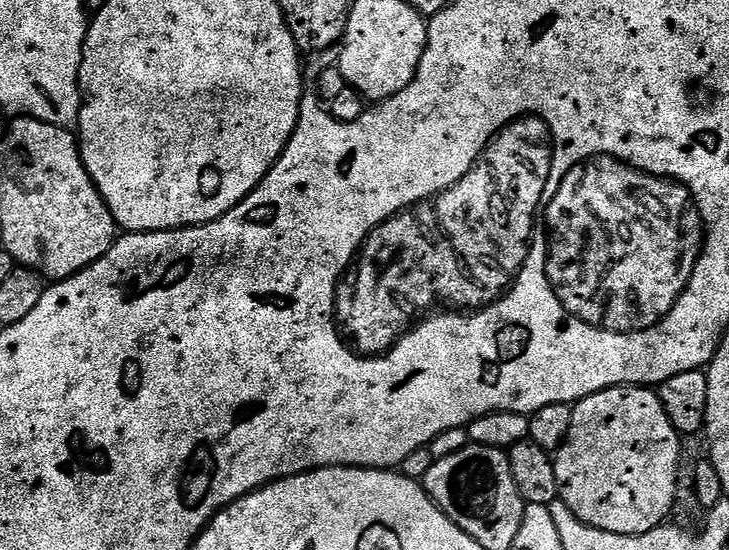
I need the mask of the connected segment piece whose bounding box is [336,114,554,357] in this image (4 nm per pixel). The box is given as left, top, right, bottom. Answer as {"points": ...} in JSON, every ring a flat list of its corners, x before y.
{"points":[[531,114,521,116,500,129,477,164,453,188,369,232,358,253,356,272,355,268,349,271,336,285,336,327,341,337,357,353,367,357,383,354,397,347,400,337,435,300,445,300,452,310,479,310,499,300,528,260,553,151,552,130,544,119]]}

